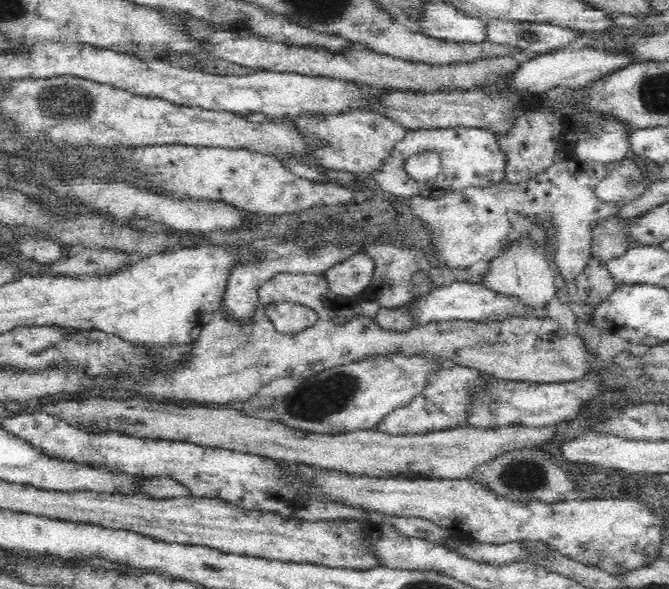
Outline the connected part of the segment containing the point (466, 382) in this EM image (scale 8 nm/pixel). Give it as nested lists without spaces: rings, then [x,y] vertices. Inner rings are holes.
[[[456,364],[430,369],[428,376],[424,376],[425,384],[421,392],[408,404],[401,405],[394,412],[384,416],[374,430],[395,435],[416,435],[466,425],[474,412],[472,406],[476,398],[487,391],[491,378],[491,375],[479,369]]]

